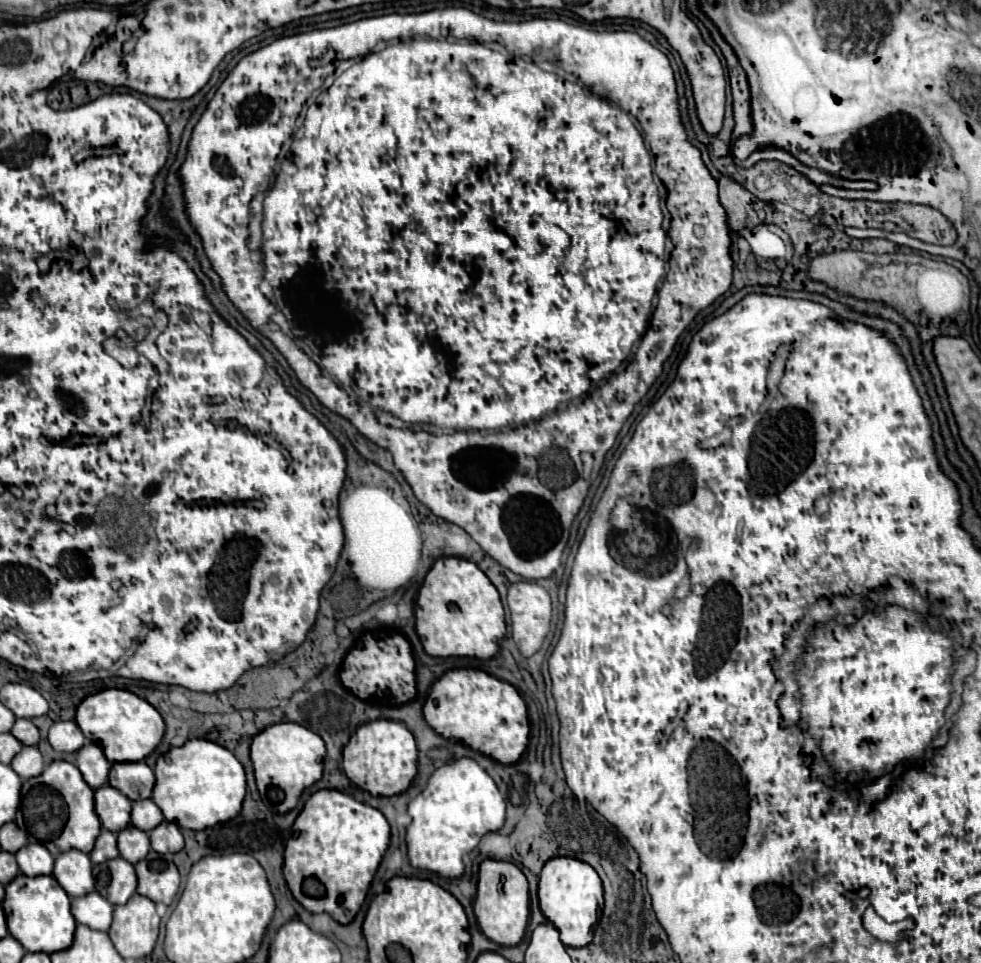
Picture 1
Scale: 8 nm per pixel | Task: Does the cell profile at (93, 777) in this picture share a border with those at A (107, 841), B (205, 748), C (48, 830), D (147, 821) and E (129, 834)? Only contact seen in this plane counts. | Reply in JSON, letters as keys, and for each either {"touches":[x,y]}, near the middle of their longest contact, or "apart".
{"A":"apart","B":"apart","C":{"touches":[84,777]},"D":"apart","E":"apart"}

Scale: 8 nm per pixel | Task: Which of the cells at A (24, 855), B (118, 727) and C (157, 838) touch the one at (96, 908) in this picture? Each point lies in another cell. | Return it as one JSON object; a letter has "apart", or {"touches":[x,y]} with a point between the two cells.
{"A":"apart","B":"apart","C":"apart"}

